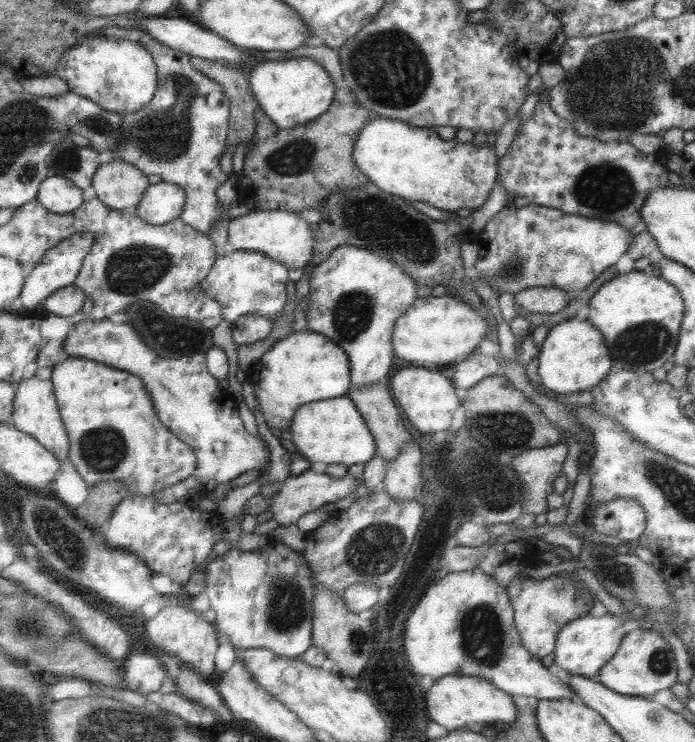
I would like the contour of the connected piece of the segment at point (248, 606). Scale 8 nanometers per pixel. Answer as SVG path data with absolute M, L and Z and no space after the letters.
M269 539L260 540L260 546L252 552L230 549L206 564L206 588L210 608L213 610L213 625L218 635L225 636L234 648L245 651L250 648L271 650L282 659L298 660L311 647L313 627L313 573L307 565L303 552L294 551Z

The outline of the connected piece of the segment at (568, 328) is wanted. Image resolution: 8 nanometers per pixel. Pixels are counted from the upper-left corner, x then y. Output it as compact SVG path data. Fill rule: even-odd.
M569 319L553 325L538 354L538 376L550 395L575 396L586 388L600 384L613 367L602 333L586 320Z

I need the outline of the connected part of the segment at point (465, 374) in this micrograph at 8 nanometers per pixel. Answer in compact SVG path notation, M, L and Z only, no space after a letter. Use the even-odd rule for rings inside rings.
M476 347L466 358L459 360L452 374L452 382L455 388L464 388L468 390L480 380L490 375L500 373L500 366L497 356L490 356L482 353L479 347Z

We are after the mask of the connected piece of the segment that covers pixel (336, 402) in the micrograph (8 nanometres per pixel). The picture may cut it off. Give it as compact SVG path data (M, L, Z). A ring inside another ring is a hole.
M346 395L301 406L292 417L287 436L310 464L324 462L350 467L364 464L376 454L375 440L368 425L354 401Z

